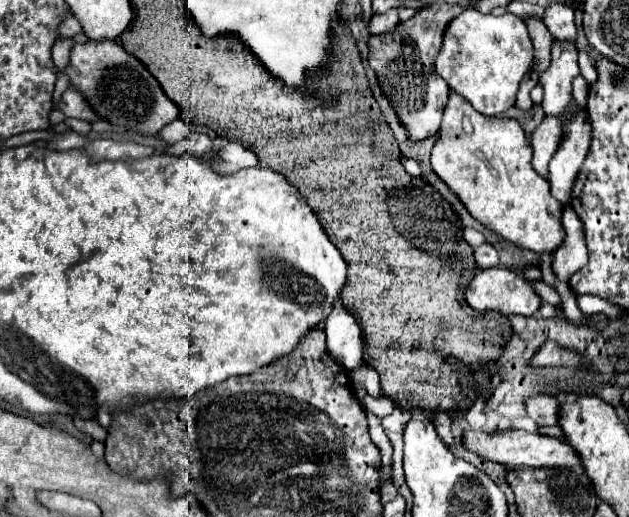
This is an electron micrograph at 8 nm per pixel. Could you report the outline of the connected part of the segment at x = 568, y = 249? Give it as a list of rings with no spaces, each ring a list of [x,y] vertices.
[[[565,207],[563,211],[563,227],[565,227],[565,241],[563,245],[553,253],[553,271],[557,279],[569,281],[573,273],[583,269],[587,265],[587,249],[585,249],[585,237],[583,237],[583,223],[575,215],[571,207]]]

